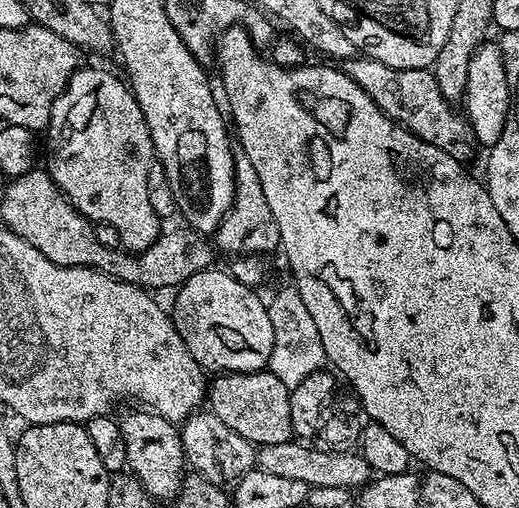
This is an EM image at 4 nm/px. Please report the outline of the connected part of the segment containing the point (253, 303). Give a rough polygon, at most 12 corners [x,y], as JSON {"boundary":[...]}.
{"boundary":[[218,266],[177,289],[174,329],[207,373],[261,372],[267,301]]}

